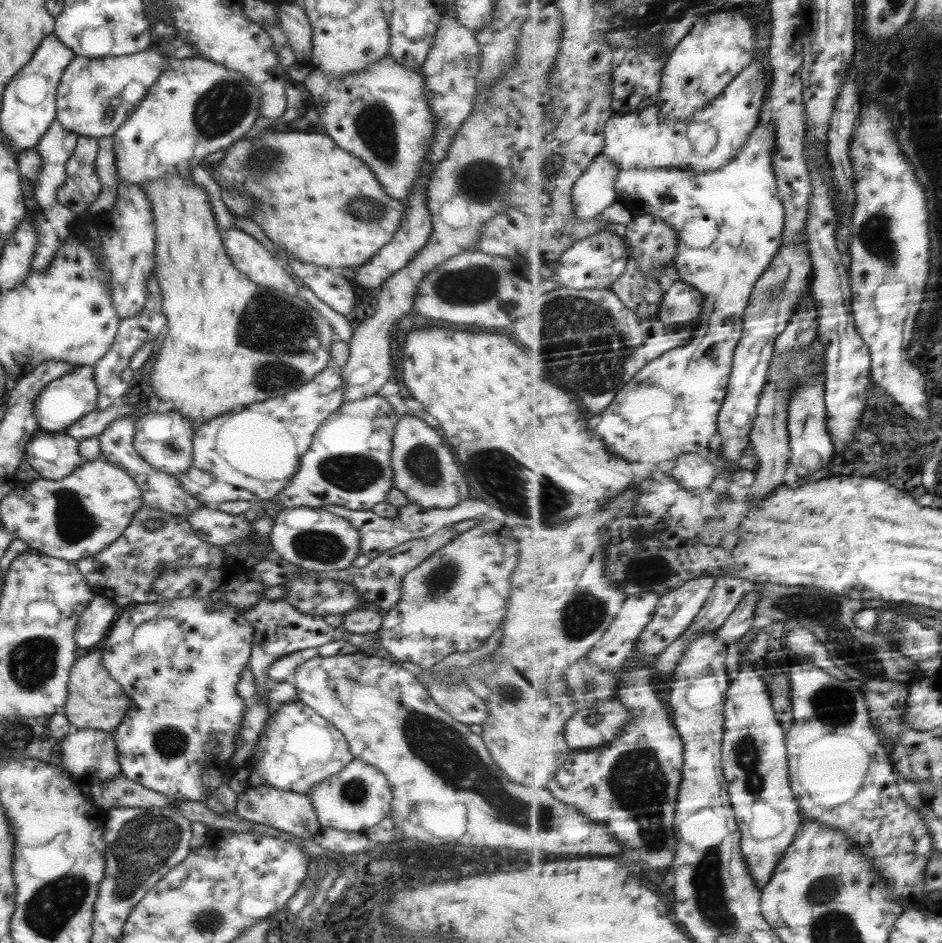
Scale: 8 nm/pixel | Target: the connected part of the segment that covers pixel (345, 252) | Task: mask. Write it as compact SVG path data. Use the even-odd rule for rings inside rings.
M267 129L253 140L244 137L236 140L225 150L222 160L212 165L215 168L212 177L221 188L235 188L260 203L253 214L254 222L274 244L304 264L328 268L364 264L392 238L405 213L406 201L390 199L370 166L342 150L326 134L272 132Z

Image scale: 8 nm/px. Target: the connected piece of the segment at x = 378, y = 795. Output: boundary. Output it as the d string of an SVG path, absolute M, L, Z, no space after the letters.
M354 758L340 772L317 784L306 795L314 805L322 829L334 827L344 832L363 832L380 824L389 815L393 799L390 783L384 773Z

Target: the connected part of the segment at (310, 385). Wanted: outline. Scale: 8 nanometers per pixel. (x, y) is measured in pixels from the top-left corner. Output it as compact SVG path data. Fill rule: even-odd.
M330 362L326 368L316 373L306 384L300 385L300 388L282 396L272 397L260 402L252 402L248 406L241 408L244 410L253 410L260 414L270 416L272 420L282 422L286 432L294 438L294 448L300 458L312 444L313 434L318 430L320 424L324 422L335 410L338 410L345 401L345 382L340 376L340 368Z

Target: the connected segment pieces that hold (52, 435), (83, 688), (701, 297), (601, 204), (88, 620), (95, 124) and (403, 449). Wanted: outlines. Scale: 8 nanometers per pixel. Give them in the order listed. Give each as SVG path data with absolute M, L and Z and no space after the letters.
M44 430L25 446L24 457L42 478L48 480L62 480L86 461L75 438L65 432Z
M101 649L80 657L72 665L67 699L61 711L65 713L73 729L95 728L111 732L123 721L128 705L124 689L108 675L101 663Z
M680 280L668 285L658 317L668 324L694 322L702 316L705 300L706 295L699 288Z
M602 154L575 184L576 214L581 220L595 218L617 202L619 192L615 184L622 169Z
M96 594L76 623L74 638L78 648L90 648L105 638L116 618L120 600Z
M152 45L142 52L126 56L99 56L96 59L74 55L57 87L55 120L66 131L78 136L96 139L113 137L137 106L130 102L112 102L110 106L108 100L122 100L122 88L126 88L130 82L154 86L160 74L166 70L166 62L168 58L163 54L161 45Z
M405 414L396 423L392 442L392 484L406 495L410 503L422 508L452 508L461 500L468 499L471 488L458 468L460 463L435 427L421 418Z

